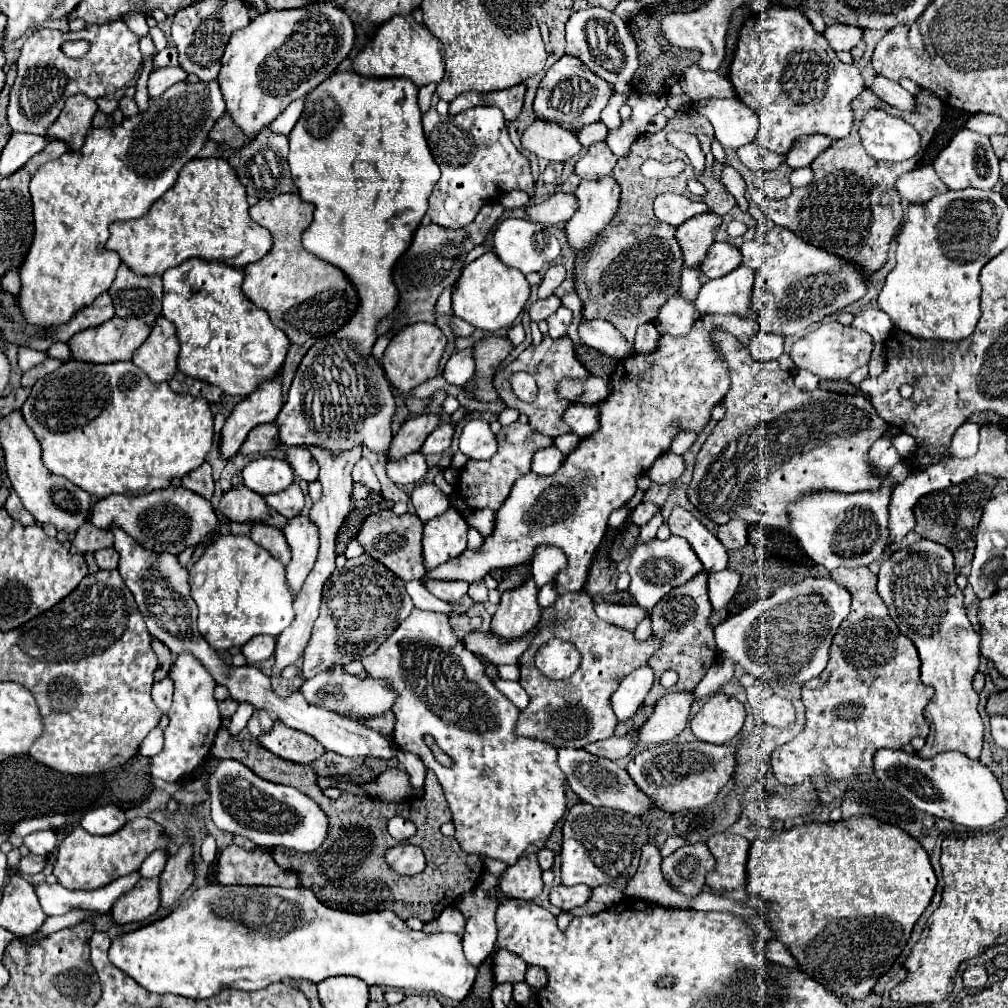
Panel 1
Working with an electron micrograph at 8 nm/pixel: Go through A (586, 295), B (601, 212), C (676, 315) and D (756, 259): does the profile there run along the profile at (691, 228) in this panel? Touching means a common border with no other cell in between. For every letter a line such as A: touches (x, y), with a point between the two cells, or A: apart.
A: touches (715, 212)
B: apart
C: apart
D: apart

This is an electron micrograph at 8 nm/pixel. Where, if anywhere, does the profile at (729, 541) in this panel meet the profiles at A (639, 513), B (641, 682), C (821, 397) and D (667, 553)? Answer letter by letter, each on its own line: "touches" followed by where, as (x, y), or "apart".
A: apart
B: apart
C: touches (733, 519)
D: apart

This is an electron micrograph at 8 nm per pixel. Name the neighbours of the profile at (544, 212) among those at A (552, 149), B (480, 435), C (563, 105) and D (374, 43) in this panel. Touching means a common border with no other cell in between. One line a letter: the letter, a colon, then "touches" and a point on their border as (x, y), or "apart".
A: apart
B: apart
C: apart
D: apart

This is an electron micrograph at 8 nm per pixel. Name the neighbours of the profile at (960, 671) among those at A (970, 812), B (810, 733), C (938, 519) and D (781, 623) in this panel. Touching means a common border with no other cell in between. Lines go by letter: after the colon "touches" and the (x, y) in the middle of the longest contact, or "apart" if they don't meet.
A: touches (948, 751)
B: touches (917, 653)
C: touches (945, 547)
D: apart

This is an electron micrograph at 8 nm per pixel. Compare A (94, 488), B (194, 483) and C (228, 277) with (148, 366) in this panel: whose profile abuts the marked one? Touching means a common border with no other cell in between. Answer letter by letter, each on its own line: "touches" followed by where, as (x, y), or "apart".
A: touches (147, 374)
B: apart
C: touches (177, 338)

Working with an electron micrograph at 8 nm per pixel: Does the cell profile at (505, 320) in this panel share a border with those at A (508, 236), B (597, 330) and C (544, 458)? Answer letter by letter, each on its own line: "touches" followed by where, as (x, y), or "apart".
A: touches (507, 265)
B: apart
C: apart

